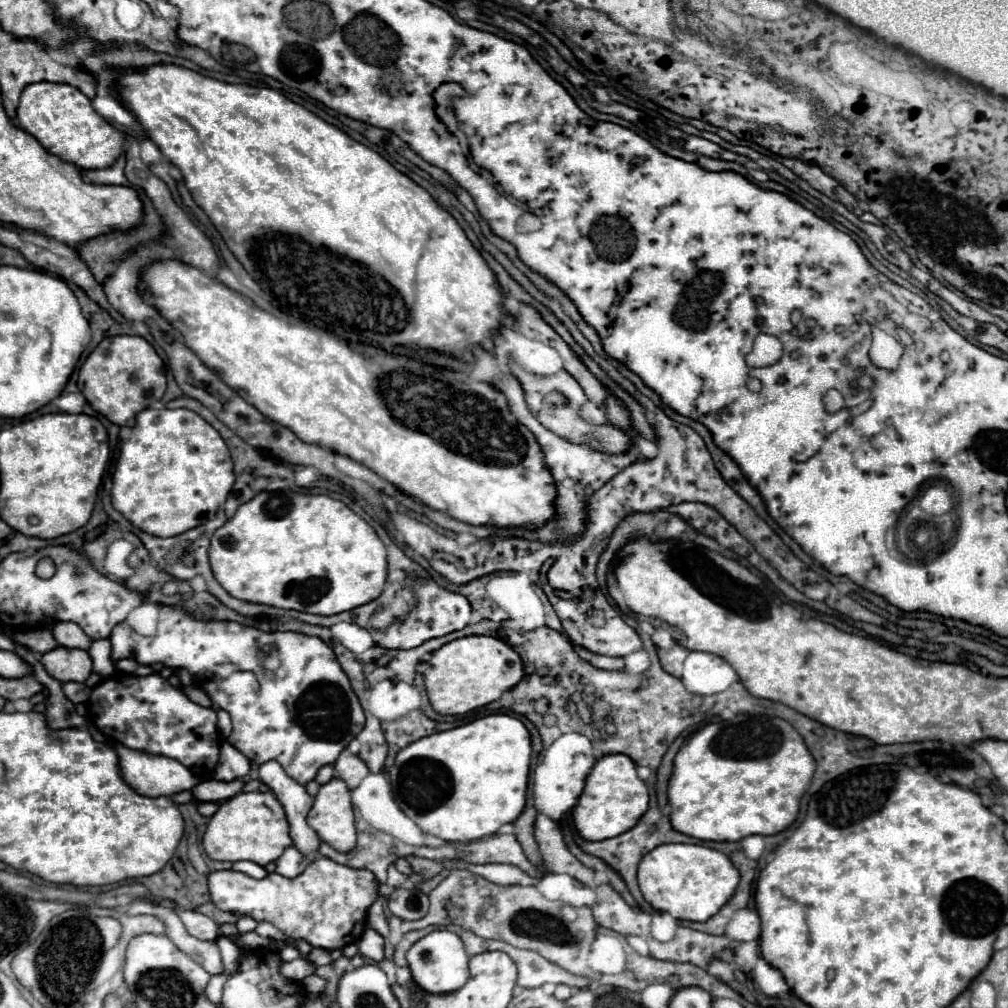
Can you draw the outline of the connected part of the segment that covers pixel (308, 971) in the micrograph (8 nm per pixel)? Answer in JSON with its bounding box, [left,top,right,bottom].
[282,955,318,981]

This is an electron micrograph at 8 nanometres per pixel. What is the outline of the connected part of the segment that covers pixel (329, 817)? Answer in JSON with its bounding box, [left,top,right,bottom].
[308,779,356,853]

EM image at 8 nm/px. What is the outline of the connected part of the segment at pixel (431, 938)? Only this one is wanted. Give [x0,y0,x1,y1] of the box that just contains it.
[406,929,470,993]

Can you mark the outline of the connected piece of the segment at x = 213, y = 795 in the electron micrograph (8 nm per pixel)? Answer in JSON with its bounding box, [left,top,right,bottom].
[192,779,244,801]

